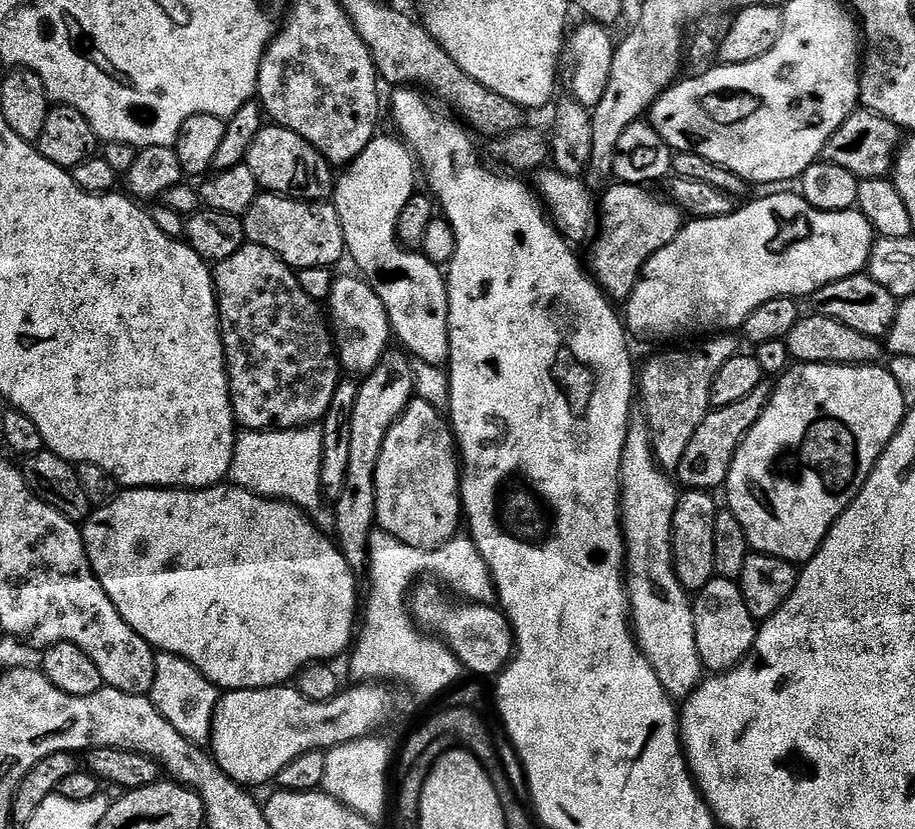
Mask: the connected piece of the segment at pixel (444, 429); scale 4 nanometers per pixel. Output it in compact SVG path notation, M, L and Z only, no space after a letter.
M419 398L413 399L408 409L403 412L395 424L389 428L386 434L386 442L382 442L382 454L378 458L376 467L376 522L383 531L388 532L391 536L397 536L404 544L409 544L415 548L434 549L441 548L447 540L451 540L457 535L459 526L462 524L462 505L460 503L460 477L462 475L462 464L458 459L458 449L456 446L456 437L452 435L452 430L447 419L442 417L441 409L430 406L425 400Z

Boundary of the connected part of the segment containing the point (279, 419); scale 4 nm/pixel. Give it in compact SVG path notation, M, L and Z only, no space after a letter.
M245 242L230 258L219 261L214 268L214 279L216 281L216 304L220 307L220 333L224 339L224 360L228 365L228 385L232 391L232 412L236 416L237 425L249 432L267 432L281 428L307 428L321 423L334 398L334 390L340 385L342 369L338 359L338 353L334 343L333 333L330 331L329 321L320 313L321 305L302 290L299 275L288 265L284 264L266 246L249 244Z

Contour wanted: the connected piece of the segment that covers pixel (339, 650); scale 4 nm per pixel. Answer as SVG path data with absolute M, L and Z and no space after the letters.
M224 482L215 484L213 488L129 488L121 491L108 504L99 505L83 521L82 531L90 566L102 590L106 590L110 602L114 602L124 621L157 653L180 656L220 690L244 692L247 688L278 688L287 685L309 664L335 661L335 656L342 655L344 651L345 655L353 643L358 628L357 573L346 562L335 539L325 534L308 513L286 500L268 500L265 496Z

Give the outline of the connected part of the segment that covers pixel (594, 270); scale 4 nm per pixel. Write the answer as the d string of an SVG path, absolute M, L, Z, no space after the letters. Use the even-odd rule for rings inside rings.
M619 182L613 185L608 197L602 200L602 219L598 224L598 235L591 245L590 272L613 301L624 302L640 281L640 272L648 257L678 238L684 229L686 216L675 203L651 196L647 187Z

